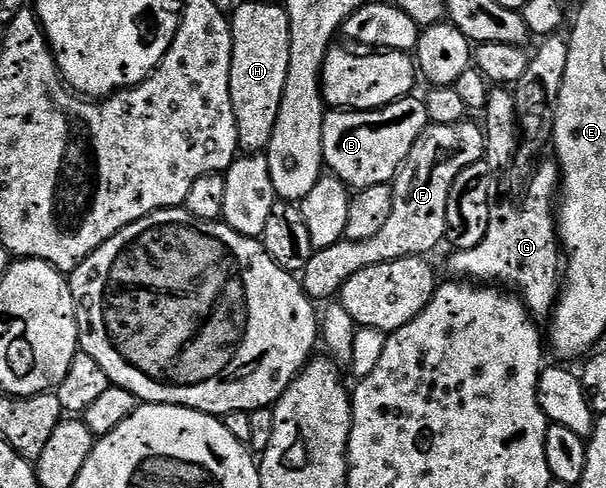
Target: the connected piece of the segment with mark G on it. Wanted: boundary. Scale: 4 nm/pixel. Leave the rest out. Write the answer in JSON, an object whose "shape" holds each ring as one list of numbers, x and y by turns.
{"shape":[[552,162,544,163,540,164,539,170,528,184,529,200,525,203,525,211,509,211,506,213,505,219,490,218,487,233,483,237,483,241,479,241,479,245,475,245,475,249,454,250,453,256,449,259,449,271,453,274,450,276,464,277,469,281,480,281,485,285,510,283,511,286,518,287,521,290,520,298,534,316,548,316,552,312,563,286,563,248,557,233,554,207,554,196,559,191,559,171]]}

